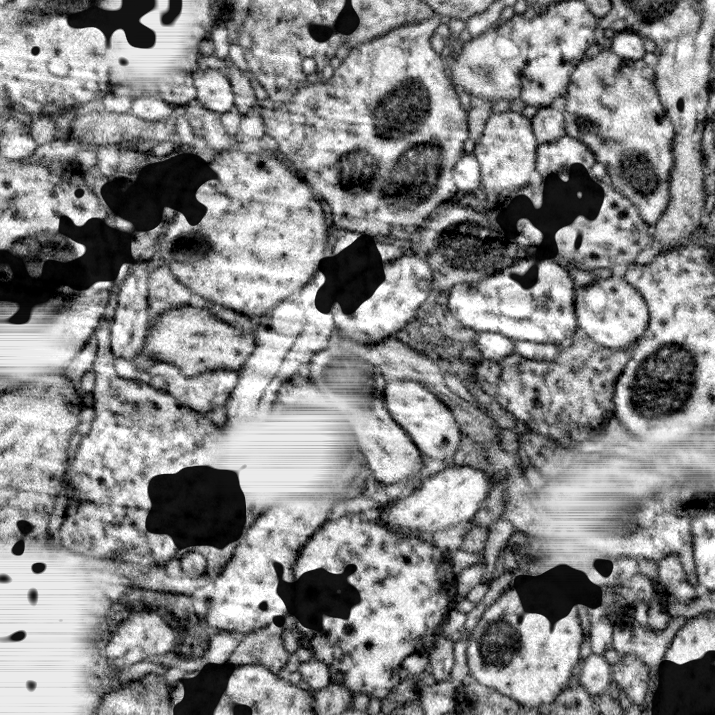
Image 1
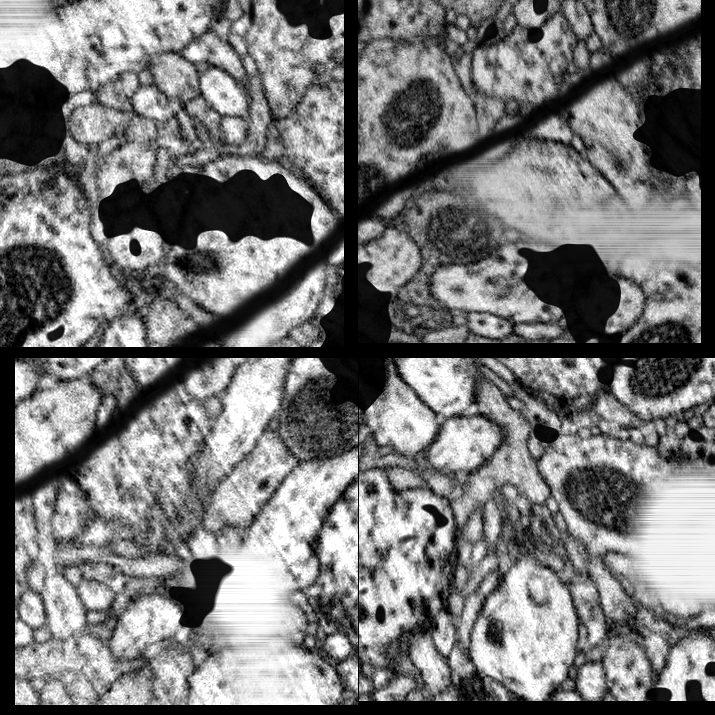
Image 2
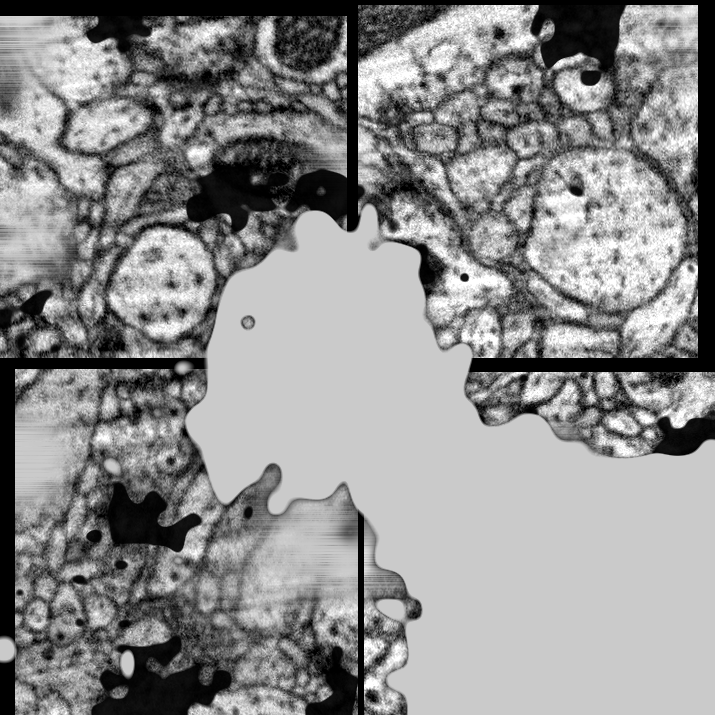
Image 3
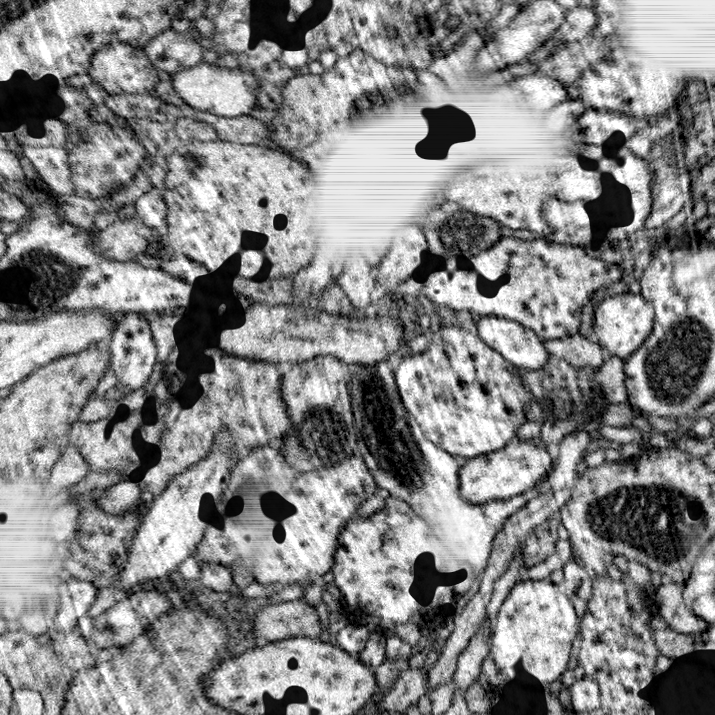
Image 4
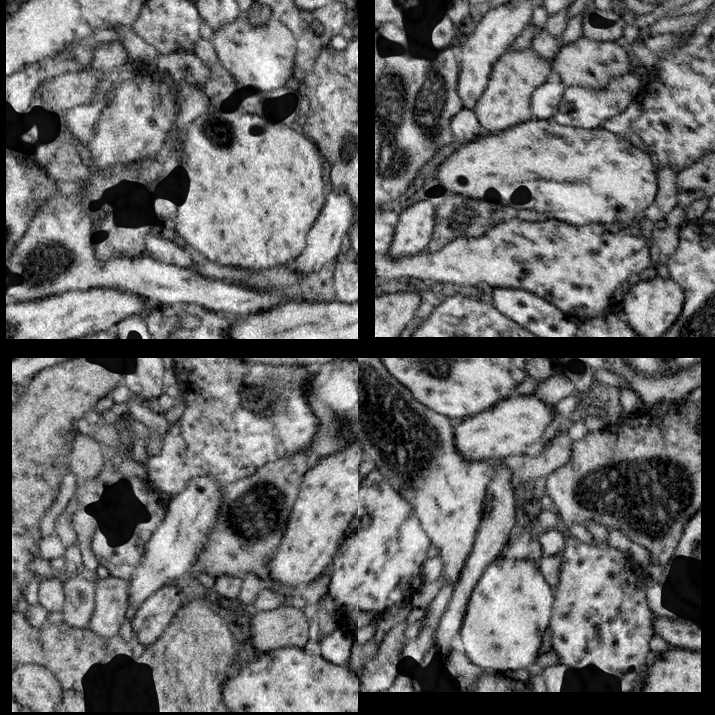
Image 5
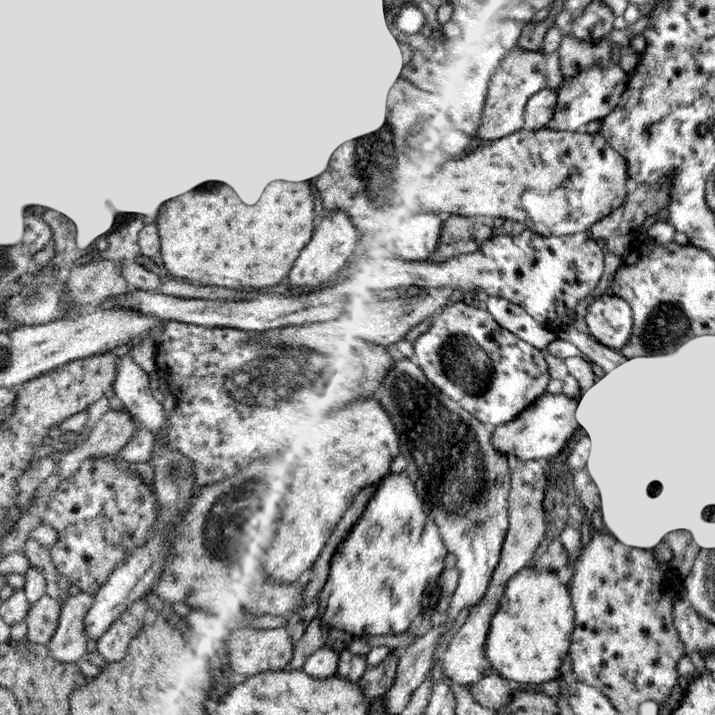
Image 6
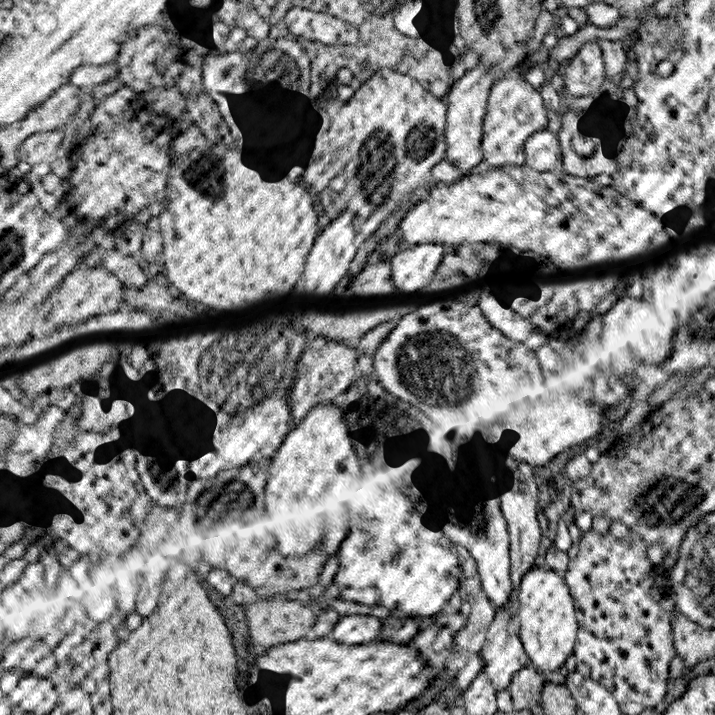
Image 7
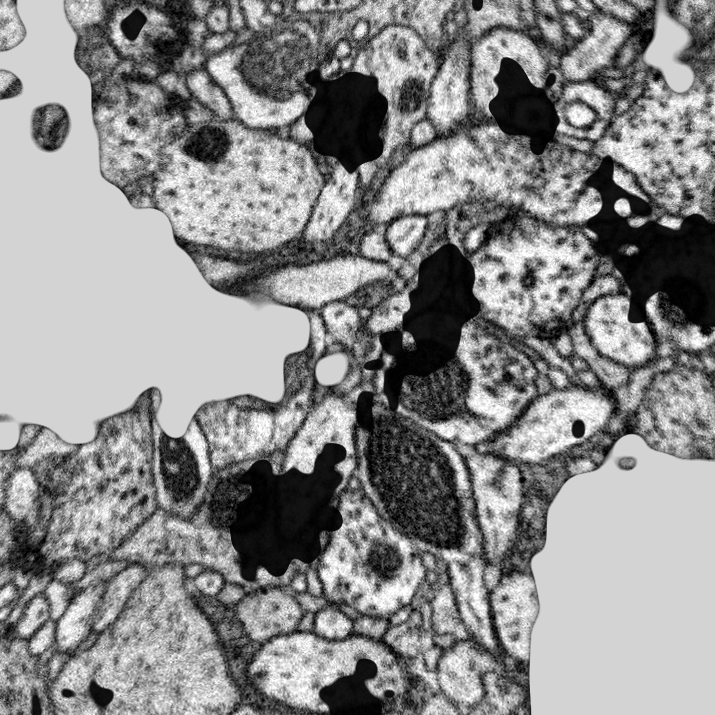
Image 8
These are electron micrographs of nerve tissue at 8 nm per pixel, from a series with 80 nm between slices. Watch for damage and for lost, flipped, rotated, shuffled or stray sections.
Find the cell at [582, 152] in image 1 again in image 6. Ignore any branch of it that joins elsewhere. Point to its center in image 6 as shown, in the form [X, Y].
[596, 92]

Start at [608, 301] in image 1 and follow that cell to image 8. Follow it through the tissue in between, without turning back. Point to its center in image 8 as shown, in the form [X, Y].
[618, 326]

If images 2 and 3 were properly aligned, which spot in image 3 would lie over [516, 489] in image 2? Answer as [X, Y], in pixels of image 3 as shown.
[150, 170]

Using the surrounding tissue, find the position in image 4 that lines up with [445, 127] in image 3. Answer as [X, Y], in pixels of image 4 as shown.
[62, 121]

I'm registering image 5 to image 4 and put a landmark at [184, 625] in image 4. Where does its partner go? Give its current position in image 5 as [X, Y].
[197, 629]

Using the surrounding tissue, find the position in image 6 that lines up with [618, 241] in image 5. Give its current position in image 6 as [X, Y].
[574, 256]

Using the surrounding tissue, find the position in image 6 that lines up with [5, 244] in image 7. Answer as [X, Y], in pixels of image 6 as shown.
[0, 252]

